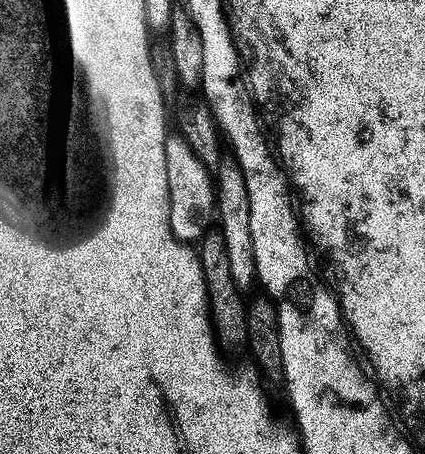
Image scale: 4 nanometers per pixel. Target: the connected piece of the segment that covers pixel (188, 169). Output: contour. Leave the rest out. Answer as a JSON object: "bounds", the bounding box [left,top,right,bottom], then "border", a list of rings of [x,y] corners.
{"bounds":[164,134,216,245],"border":[[[170,134],[167,135],[164,146],[164,170],[168,174],[168,222],[170,229],[174,237],[181,240],[183,244],[193,245],[206,235],[216,216],[216,184],[212,179],[211,169],[206,168],[204,162],[200,162],[200,158],[196,158],[196,154],[192,154],[192,146],[188,146],[188,142],[181,134]]]}

